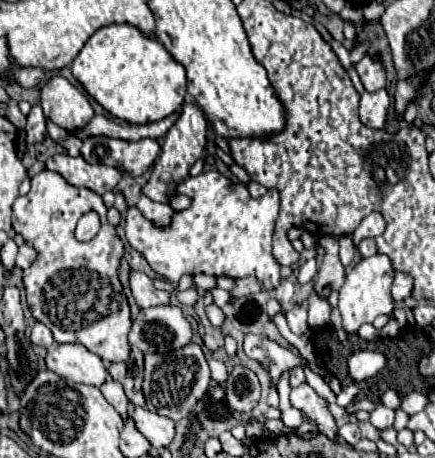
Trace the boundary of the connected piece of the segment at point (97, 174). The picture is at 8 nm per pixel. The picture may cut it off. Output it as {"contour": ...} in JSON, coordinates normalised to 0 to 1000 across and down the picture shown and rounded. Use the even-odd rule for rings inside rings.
{"contour":[[[124,336],[106,354],[106,367],[143,380],[161,402],[193,406],[193,410],[202,410],[230,428],[239,419],[257,415],[280,389],[280,371],[271,371],[262,362],[202,358],[189,341],[166,345],[156,336]]]}

